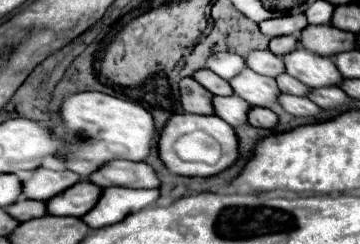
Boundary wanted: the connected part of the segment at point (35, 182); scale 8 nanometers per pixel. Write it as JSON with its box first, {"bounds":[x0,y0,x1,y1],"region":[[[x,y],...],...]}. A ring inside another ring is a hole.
{"bounds":[23,168,81,202],"region":[[[37,168],[29,180],[23,182],[23,196],[25,198],[39,198],[43,202],[51,200],[53,196],[61,194],[63,190],[75,186],[81,182],[79,174],[71,170],[47,170],[47,168]]]}

